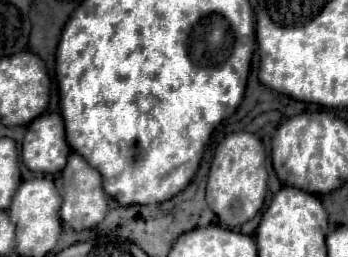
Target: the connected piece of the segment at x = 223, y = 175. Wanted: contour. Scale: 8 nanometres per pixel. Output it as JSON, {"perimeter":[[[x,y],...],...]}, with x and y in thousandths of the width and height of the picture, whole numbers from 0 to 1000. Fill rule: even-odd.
{"perimeter":[[[672,514],[632,553],[621,607],[609,623],[598,724],[592,724],[592,786],[603,817],[638,856],[638,879],[678,887],[701,864],[724,856],[736,825],[759,794],[764,763],[764,646],[759,646],[759,576],[741,529],[713,514]]]}

